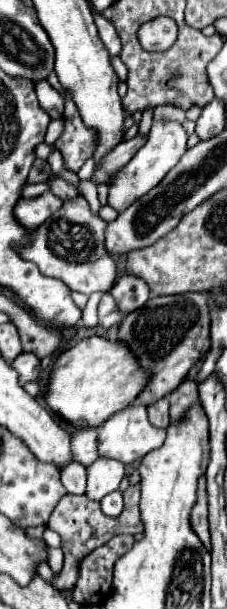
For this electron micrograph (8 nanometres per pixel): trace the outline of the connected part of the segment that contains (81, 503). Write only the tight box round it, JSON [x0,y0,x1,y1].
[48,483,144,591]

